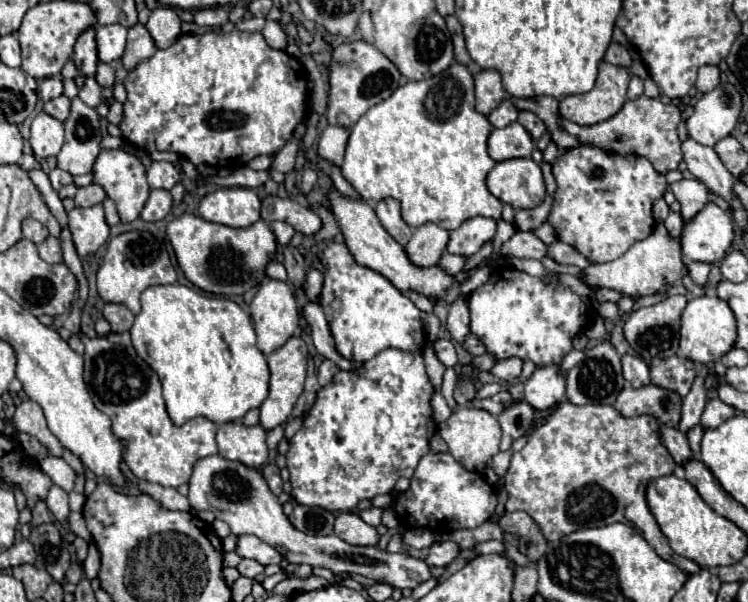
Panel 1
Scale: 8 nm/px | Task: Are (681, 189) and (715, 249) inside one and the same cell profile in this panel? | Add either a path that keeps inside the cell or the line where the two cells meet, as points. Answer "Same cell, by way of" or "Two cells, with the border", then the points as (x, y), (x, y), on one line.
Two cells, with the border (683, 224), (692, 221), (708, 203), (715, 203), (728, 211)

